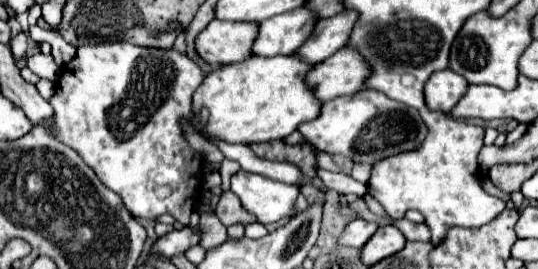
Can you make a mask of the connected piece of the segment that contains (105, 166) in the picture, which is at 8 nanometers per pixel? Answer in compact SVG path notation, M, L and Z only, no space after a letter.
M104 43L104 45L94 45L94 47L80 47L76 51L76 57L66 63L64 71L60 73L60 79L58 79L58 87L56 87L56 93L50 97L50 103L52 103L52 109L54 109L54 117L52 117L52 123L38 123L40 127L44 127L48 131L48 135L52 135L54 139L60 139L64 145L72 147L88 167L94 169L94 173L98 175L98 179L108 187L112 189L114 193L120 195L124 207L134 215L134 217L144 217L144 219L158 219L160 215L168 213L172 215L176 221L180 221L182 225L188 225L190 221L190 215L194 211L194 205L196 205L196 197L198 197L198 167L202 165L202 157L186 143L186 139L182 137L182 129L180 129L180 117L186 117L190 123L192 123L192 109L190 109L190 103L192 103L192 93L194 89L202 83L202 71L198 69L198 65L194 61L190 61L186 55L182 53L176 53L172 49L154 49L154 47L138 47L138 45L132 45L132 43Z

